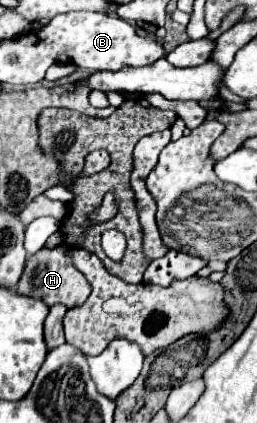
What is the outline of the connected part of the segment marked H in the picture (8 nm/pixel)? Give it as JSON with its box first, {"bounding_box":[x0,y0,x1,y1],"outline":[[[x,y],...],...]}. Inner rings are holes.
{"bounding_box":[16,228,90,308],"outline":[[[62,228],[62,248],[42,248],[40,252],[28,256],[26,260],[26,268],[22,272],[22,278],[16,286],[16,294],[24,294],[30,298],[40,298],[46,306],[54,306],[54,304],[64,304],[66,308],[76,308],[82,306],[88,296],[90,296],[90,284],[86,282],[86,278],[72,266],[72,260],[68,256],[68,252],[76,246],[78,238],[82,236],[80,228]]]}

